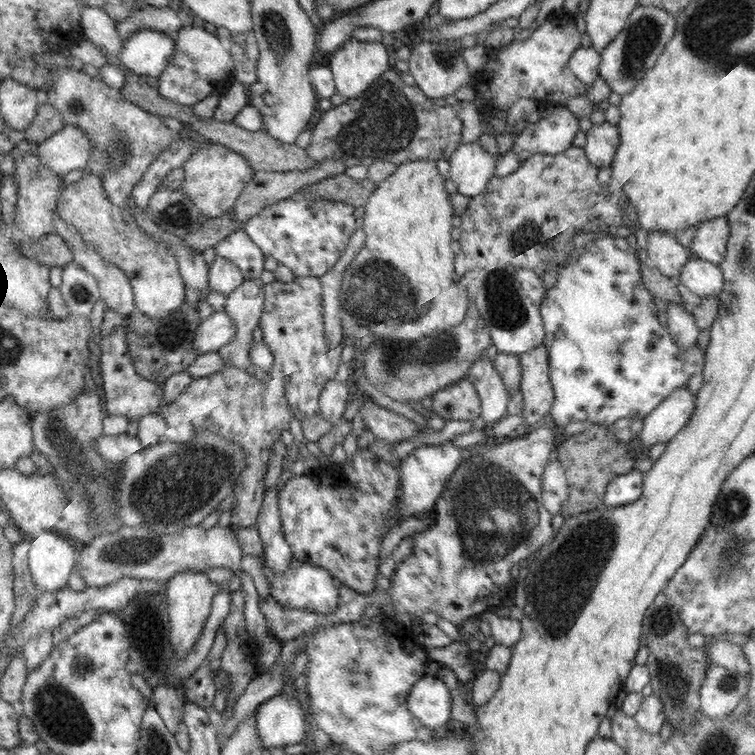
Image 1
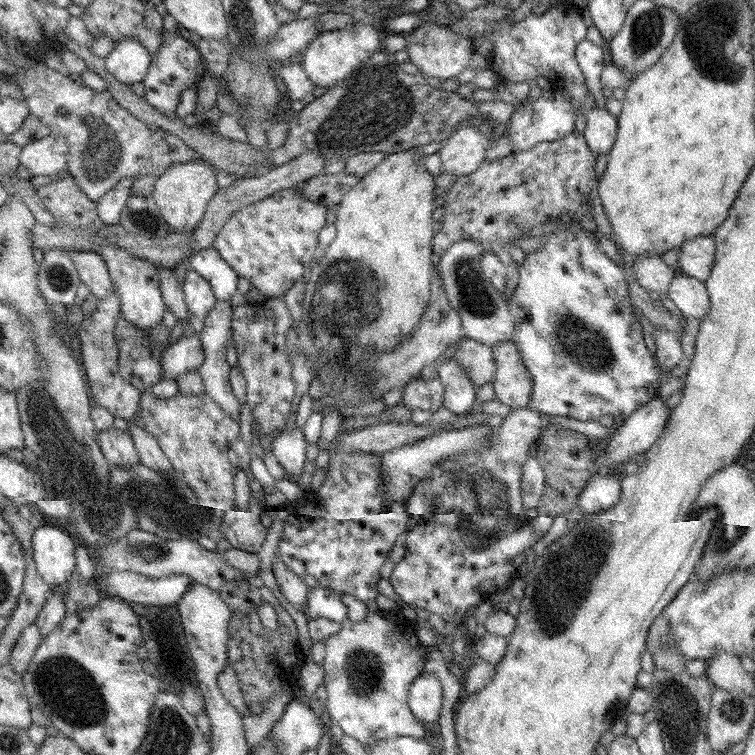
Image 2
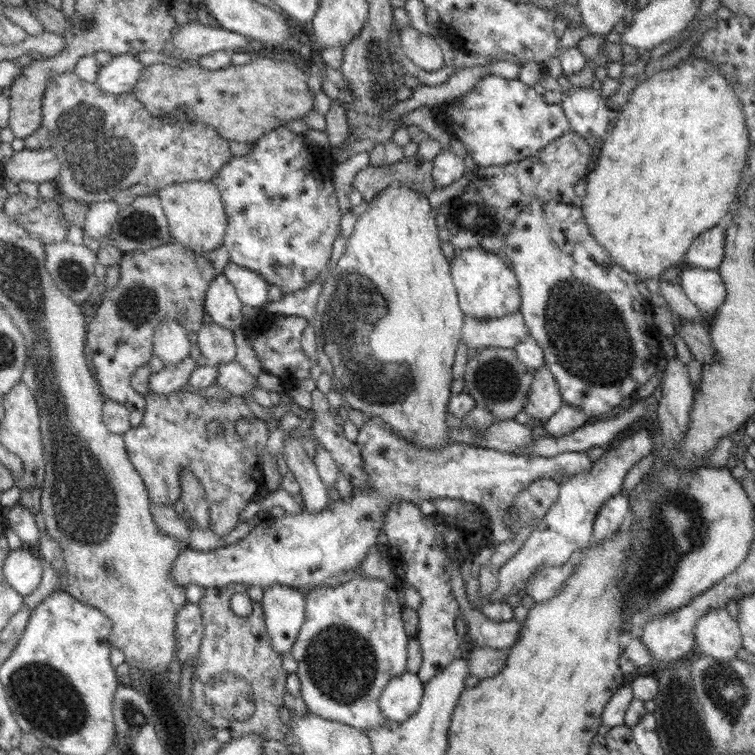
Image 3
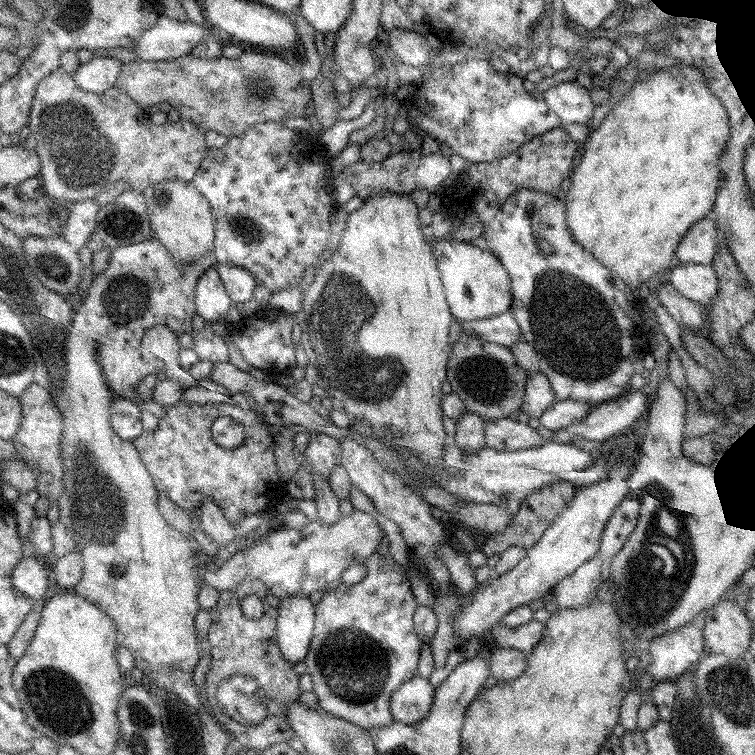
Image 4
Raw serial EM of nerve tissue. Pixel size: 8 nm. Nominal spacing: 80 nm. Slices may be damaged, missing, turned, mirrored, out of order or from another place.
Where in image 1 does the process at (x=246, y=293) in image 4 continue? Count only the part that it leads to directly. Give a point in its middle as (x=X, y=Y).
(x=236, y=247)

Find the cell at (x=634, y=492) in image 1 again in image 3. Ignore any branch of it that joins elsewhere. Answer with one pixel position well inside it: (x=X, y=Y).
(x=615, y=515)

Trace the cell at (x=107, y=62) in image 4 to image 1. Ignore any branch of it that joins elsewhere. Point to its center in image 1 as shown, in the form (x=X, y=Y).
(x=145, y=53)

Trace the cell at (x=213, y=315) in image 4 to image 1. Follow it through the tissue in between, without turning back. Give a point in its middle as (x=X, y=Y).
(x=224, y=278)

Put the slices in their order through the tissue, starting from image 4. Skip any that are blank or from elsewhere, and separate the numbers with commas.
4, 3, 2, 1

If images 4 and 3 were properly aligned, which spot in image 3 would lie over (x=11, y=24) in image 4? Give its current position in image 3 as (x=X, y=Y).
(x=23, y=28)

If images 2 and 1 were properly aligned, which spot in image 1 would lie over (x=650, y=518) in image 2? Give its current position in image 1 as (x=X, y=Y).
(x=670, y=511)

